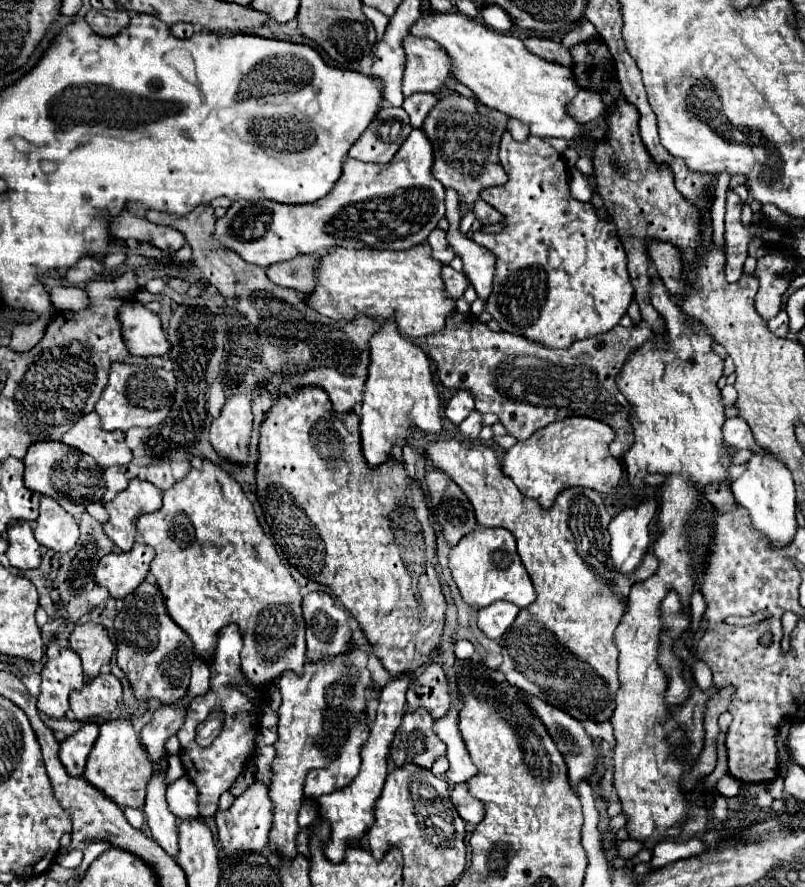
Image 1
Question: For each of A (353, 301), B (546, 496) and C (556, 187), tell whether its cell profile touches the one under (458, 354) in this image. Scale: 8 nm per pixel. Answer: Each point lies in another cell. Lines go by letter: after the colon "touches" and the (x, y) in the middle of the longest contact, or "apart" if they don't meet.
A: touches (444, 326)
B: touches (591, 418)
C: touches (555, 347)

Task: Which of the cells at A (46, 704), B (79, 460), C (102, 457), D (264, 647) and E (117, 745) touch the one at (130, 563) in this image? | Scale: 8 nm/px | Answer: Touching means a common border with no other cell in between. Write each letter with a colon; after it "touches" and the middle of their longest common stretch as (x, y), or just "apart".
A: apart
B: apart
C: apart
D: touches (153, 553)
E: apart

